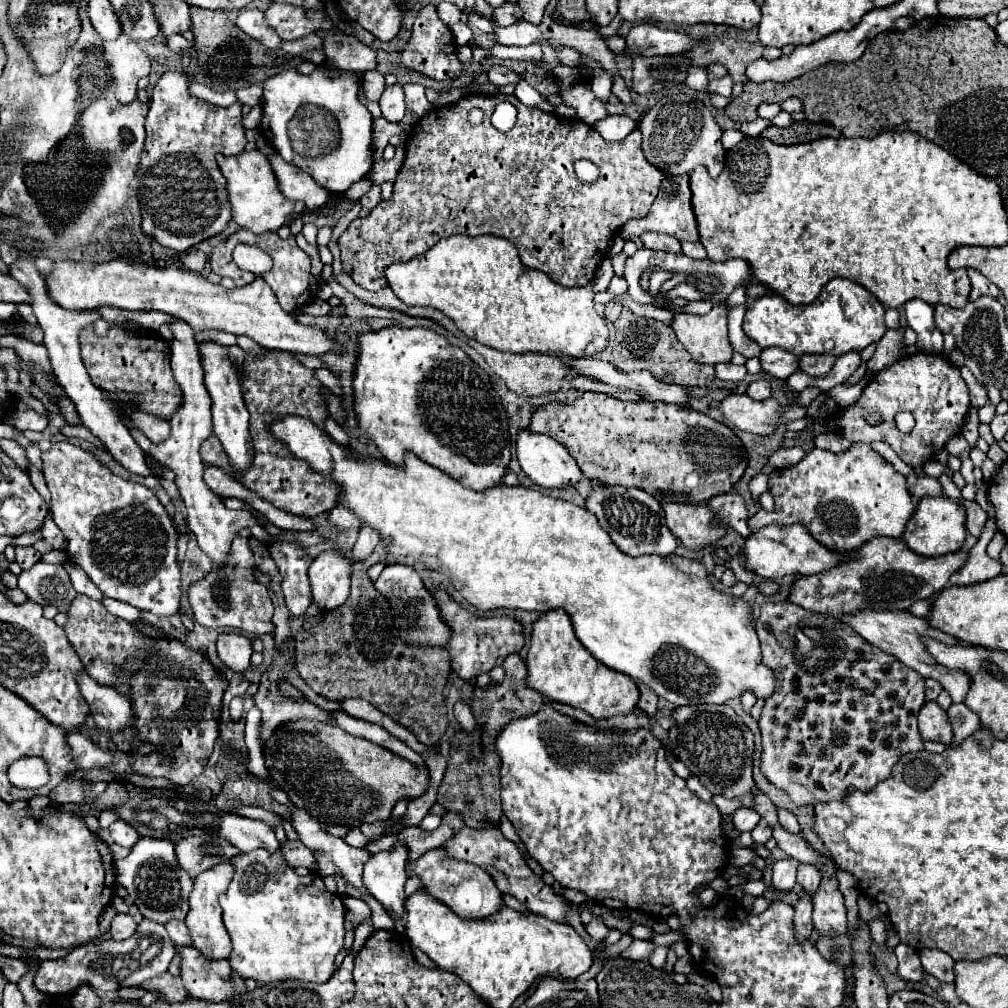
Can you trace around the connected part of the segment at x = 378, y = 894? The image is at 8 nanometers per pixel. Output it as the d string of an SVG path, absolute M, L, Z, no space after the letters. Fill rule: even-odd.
M397 841L391 849L379 851L371 855L363 869L363 885L365 889L387 909L395 911L399 919L395 921L397 931L405 931L403 927L403 901L405 901L405 881L407 881L407 857L409 847L403 841Z

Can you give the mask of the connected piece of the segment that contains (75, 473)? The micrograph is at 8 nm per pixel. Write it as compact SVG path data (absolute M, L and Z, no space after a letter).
M67 441L53 443L47 453L41 453L41 461L47 487L51 491L51 517L65 535L67 555L71 563L79 565L105 597L129 603L157 617L171 617L179 613L181 573L175 547L177 531L153 491L139 483L115 477L89 451L83 451L81 447Z

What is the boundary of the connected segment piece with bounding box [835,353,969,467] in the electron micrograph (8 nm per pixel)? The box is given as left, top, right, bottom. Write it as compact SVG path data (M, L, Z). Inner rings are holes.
M915 353L895 361L891 367L883 369L865 389L857 405L839 411L841 417L835 417L839 435L849 441L885 441L891 449L911 467L921 467L923 461L941 451L949 437L957 435L963 429L965 415L969 411L969 389L961 377L957 365L953 365L943 355ZM877 411L883 415L881 425L869 425L863 417L865 413ZM899 411L909 411L915 417L915 427L911 433L903 435L895 427L895 415Z

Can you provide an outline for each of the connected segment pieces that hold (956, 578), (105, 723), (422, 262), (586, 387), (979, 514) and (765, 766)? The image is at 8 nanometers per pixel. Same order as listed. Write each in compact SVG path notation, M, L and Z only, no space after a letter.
M989 533L989 537L981 537L977 541L977 545L969 551L969 559L967 563L951 575L949 579L949 585L975 585L975 583L983 583L983 581L989 581L997 575L1001 575L1001 563L993 561L987 553L985 553L985 547L989 543L989 539L993 537L993 533Z
M87 669L79 671L75 677L99 729L111 733L131 725L131 701L125 695L119 695L119 691L115 691L113 687L103 687L101 683L95 683Z
M451 235L439 239L431 249L411 261L397 261L385 269L389 287L393 293L407 305L425 305L439 309L447 317L455 321L455 325L469 337L487 347L501 349L507 353L565 353L567 357L593 357L603 351L609 341L607 321L597 315L593 297L599 291L605 291L611 277L615 275L611 259L599 265L595 279L583 287L563 287L551 281L545 273L537 269L529 269L521 263L519 251L511 241L501 237L467 237L467 235Z
M579 376L570 380L570 383L578 390L582 392L597 392L610 394L610 386L595 380L588 379L583 376Z
M961 501L963 507L967 509L967 531L973 535L973 537L981 537L981 531L985 529L985 523L987 523L987 513L975 503L975 501Z
M777 601L777 603L765 603L761 607L761 615L755 623L755 631L759 635L761 641L761 651L763 651L763 663L767 667L773 667L775 677L777 677L777 685L775 685L775 693L765 701L763 705L763 713L759 719L759 729L761 729L761 743L763 743L763 751L761 751L761 773L779 789L783 789L791 801L799 807L803 805L815 805L815 803L829 803L829 801L843 801L851 789L859 789L863 793L871 791L881 779L885 779L887 775L891 775L895 763L911 753L911 751L919 751L923 749L923 739L917 731L917 713L921 709L921 705L925 703L925 679L917 673L911 671L909 667L903 667L903 663L899 663L899 659L895 659L893 655L879 651L875 645L867 643L859 633L851 631L849 625L839 623L837 619L829 617L829 615L821 615L821 613L813 613L807 611L791 601Z

